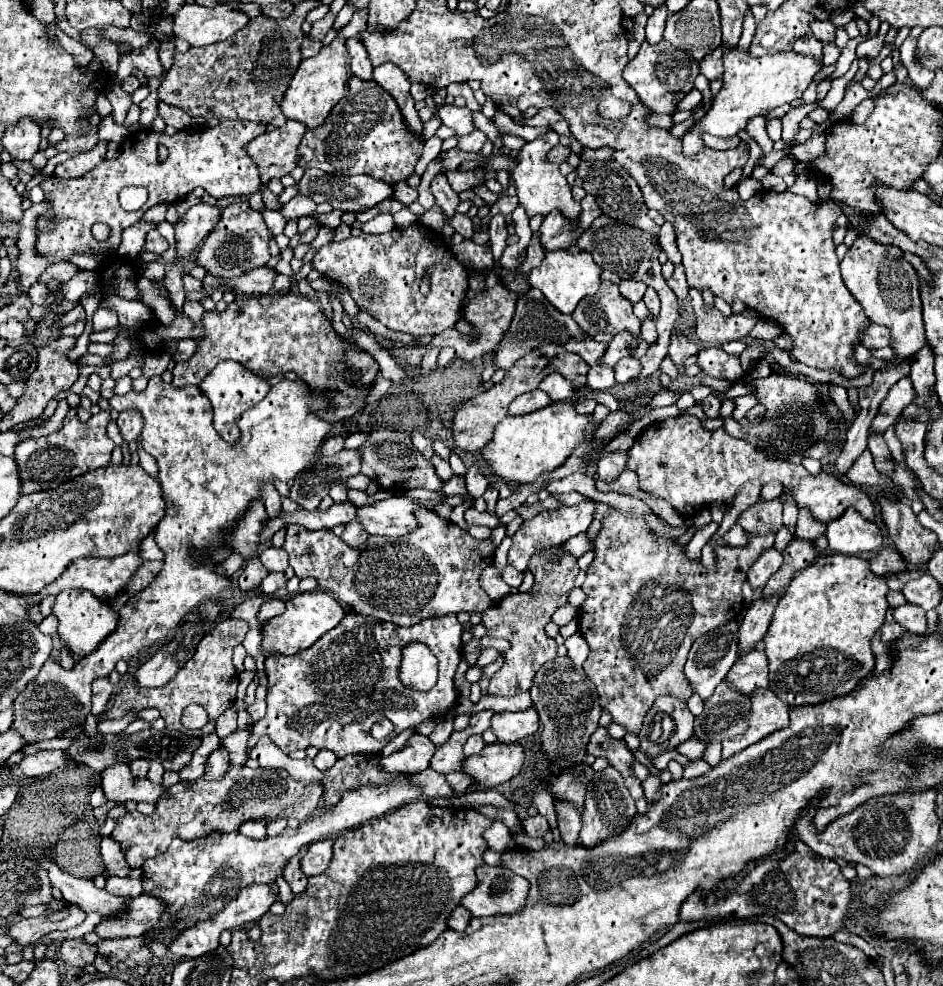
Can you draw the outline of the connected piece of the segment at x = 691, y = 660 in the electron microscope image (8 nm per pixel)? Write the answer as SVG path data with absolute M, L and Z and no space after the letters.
M730 620L730 624L718 626L718 630L706 632L700 638L696 638L684 666L686 680L690 682L694 694L698 694L702 700L708 700L714 694L716 686L726 678L728 670L736 660L738 660L738 622L736 620Z

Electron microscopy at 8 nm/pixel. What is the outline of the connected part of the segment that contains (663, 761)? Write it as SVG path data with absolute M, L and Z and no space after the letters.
M674 750L663 752L662 754L659 754L658 756L653 758L654 766L659 769L663 770L667 768L668 762L671 760L676 760L678 763L680 763L683 767L690 763L690 760L687 759L687 757L680 755Z

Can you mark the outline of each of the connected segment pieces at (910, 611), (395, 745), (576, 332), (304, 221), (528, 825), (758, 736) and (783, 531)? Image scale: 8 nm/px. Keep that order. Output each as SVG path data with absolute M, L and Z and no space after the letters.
M904 604L894 608L894 620L900 626L906 626L910 634L916 634L916 636L926 634L926 612L920 606Z
M404 730L404 732L400 732L400 734L398 734L394 740L390 740L390 742L388 742L388 746L384 746L384 748L382 748L382 754L384 754L384 756L388 756L390 752L400 750L400 748L406 744L406 740L408 740L412 734L414 734L414 730Z
M530 286L528 292L518 300L514 318L512 318L508 330L504 332L500 344L494 350L494 364L496 364L496 368L510 370L516 364L516 360L524 358L526 354L530 354L532 350L536 350L542 344L550 344L550 342L564 344L568 340L584 340L584 338L586 338L586 334L572 320L572 316L566 316L566 314L554 310L554 306L550 306L550 302L544 298L544 294Z
M303 216L301 218L299 218L297 221L297 224L298 224L298 232L297 232L296 236L290 240L291 247L294 247L294 243L295 243L295 247L296 247L296 245L298 245L298 243L299 243L298 241L299 241L301 234L306 232L311 227L318 226L318 222L310 216Z
M540 814L534 816L534 818L526 818L522 824L524 824L524 832L526 832L530 838L544 838L544 836L548 834L548 830L550 830L546 818L540 816Z
M754 690L752 692L752 710L750 710L750 728L732 740L722 744L722 760L732 758L732 754L742 748L762 740L764 736L782 730L790 724L790 706L782 702L772 690Z
M784 525L776 533L776 542L774 542L774 548L776 548L776 550L780 550L780 552L784 552L784 550L786 550L786 546L790 544L790 540L792 540L792 536L790 536L788 528Z

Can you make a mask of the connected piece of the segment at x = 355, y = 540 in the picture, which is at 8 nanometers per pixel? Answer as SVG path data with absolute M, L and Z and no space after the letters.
M352 520L352 522L346 524L346 530L344 530L344 534L342 534L342 540L346 540L348 546L358 548L360 544L366 542L368 536L370 536L370 534L366 534L366 530L362 528L362 524L356 522L356 520Z

